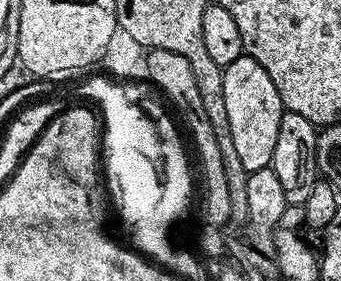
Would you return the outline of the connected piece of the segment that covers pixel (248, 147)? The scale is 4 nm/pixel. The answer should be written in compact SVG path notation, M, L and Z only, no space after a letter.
M247 56L234 60L229 66L223 67L223 71L226 116L230 120L230 132L234 136L235 151L238 152L244 169L251 172L261 170L263 166L271 166L274 144L278 144L280 115L285 113L282 100L278 96L278 88L274 88L274 80L270 80L270 76L266 76L266 68L262 68L262 64L258 64L258 60Z

